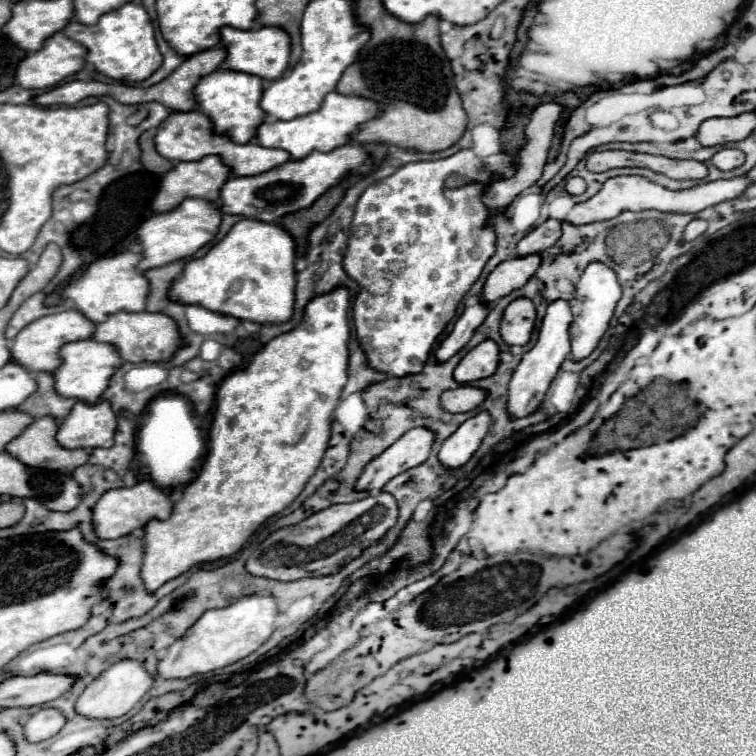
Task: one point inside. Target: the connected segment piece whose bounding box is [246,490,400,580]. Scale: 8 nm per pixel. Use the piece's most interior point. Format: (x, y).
(320, 545)

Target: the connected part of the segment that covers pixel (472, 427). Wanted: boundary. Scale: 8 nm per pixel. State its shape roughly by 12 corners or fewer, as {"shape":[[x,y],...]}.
{"shape":[[488,412],[460,424],[438,452],[446,470],[462,468],[488,432]]}

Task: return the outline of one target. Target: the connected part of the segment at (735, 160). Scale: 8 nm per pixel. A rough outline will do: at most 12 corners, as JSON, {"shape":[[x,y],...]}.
{"shape":[[722,148],[712,162],[718,170],[732,170],[744,164],[744,152]]}

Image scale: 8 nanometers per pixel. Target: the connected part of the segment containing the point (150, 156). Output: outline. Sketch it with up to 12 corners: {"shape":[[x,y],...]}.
{"shape":[[156,130],[140,136],[142,162],[152,174],[166,174],[174,168],[156,152]]}

